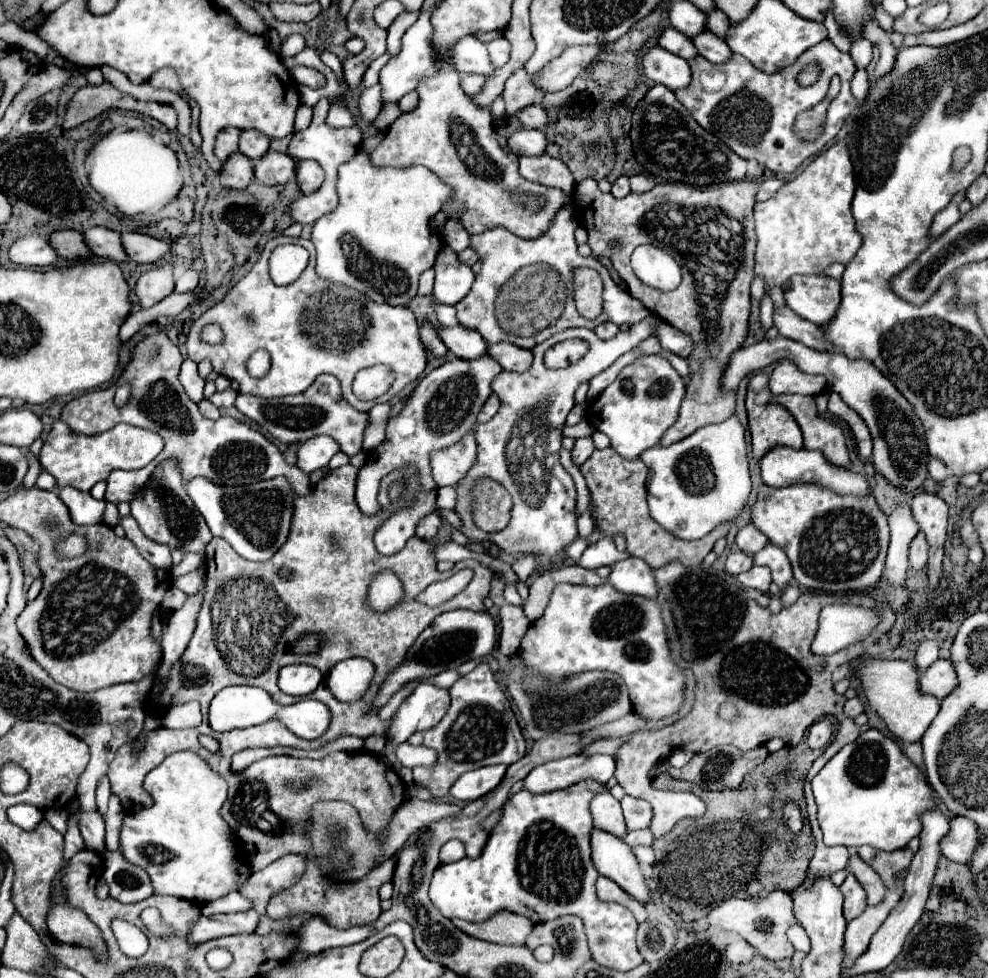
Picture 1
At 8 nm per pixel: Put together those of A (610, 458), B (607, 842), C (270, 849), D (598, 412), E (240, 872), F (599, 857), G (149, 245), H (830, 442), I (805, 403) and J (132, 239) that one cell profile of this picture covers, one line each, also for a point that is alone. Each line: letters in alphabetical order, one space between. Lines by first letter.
A
B F
C
D
E
G J
H I

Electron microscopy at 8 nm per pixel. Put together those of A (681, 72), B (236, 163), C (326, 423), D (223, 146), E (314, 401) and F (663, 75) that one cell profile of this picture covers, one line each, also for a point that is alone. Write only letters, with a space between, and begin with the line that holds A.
A F
B
C E
D

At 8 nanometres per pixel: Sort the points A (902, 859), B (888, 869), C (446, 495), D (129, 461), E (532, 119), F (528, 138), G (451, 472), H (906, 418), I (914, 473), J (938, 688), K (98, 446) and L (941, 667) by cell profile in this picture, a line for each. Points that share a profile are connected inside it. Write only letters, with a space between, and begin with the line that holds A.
A B
C
D K
E
F
G
H I
J L

